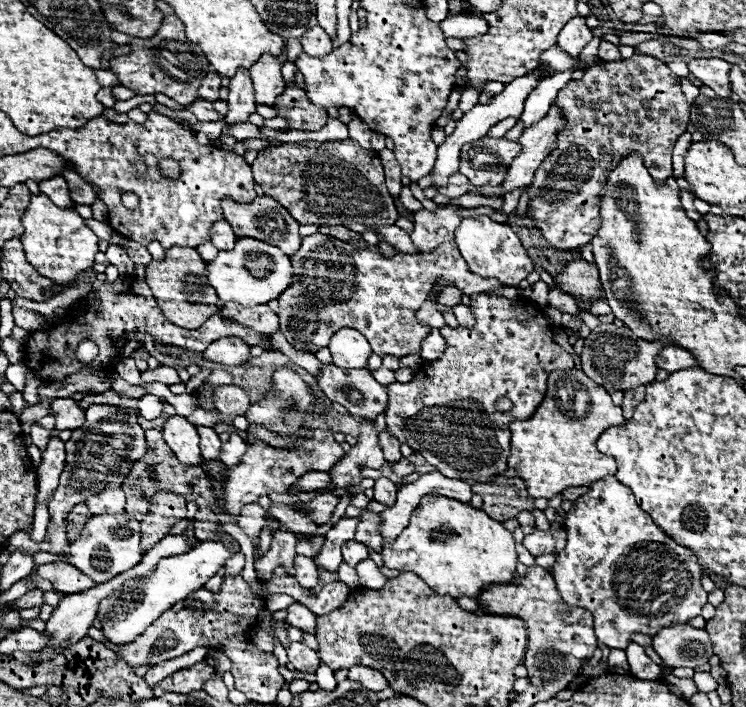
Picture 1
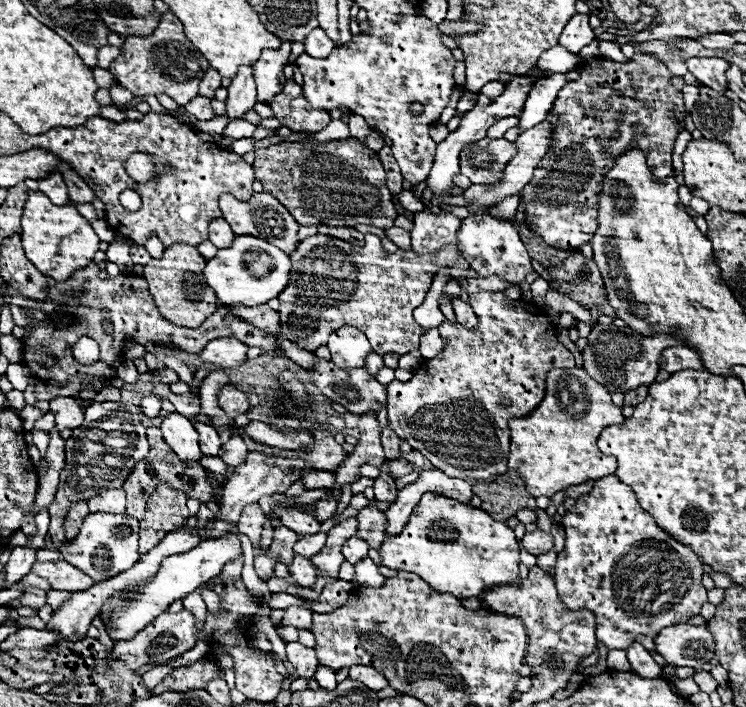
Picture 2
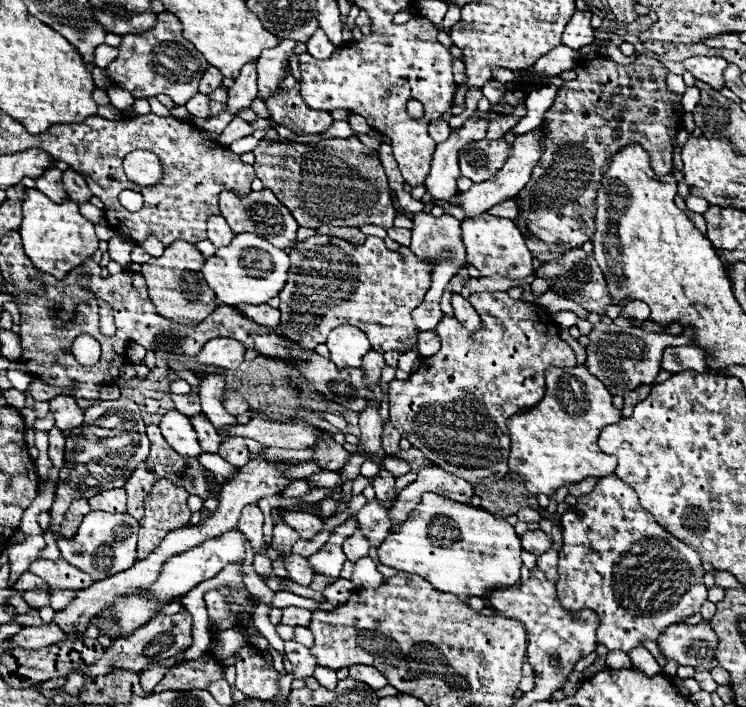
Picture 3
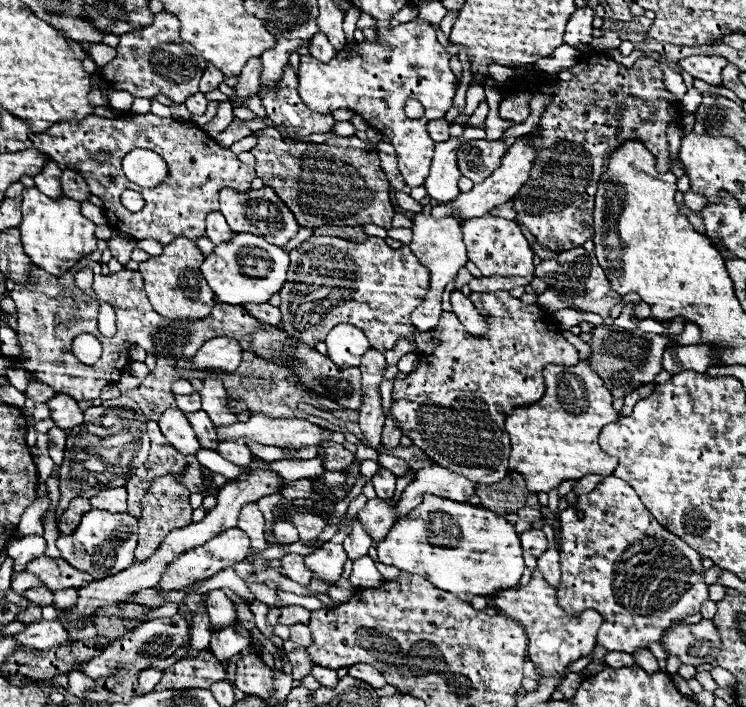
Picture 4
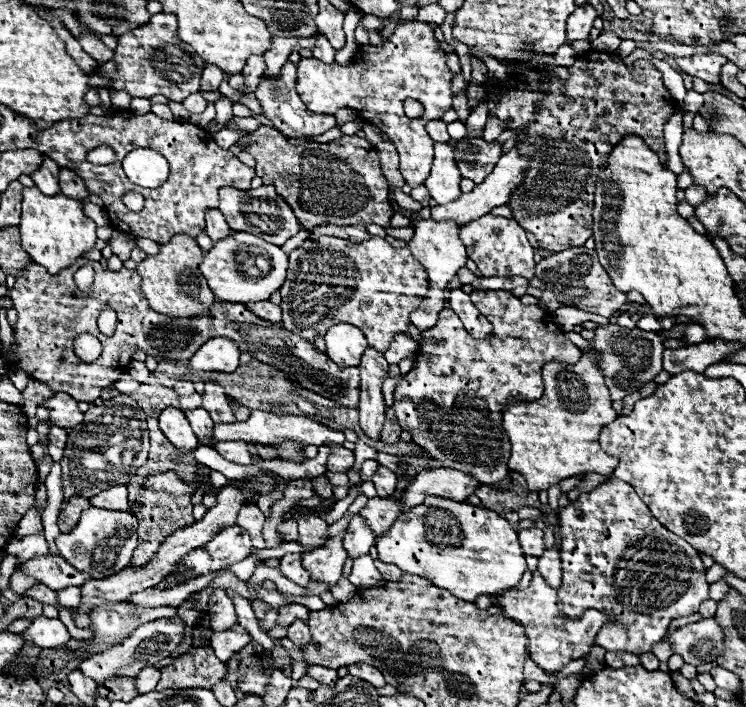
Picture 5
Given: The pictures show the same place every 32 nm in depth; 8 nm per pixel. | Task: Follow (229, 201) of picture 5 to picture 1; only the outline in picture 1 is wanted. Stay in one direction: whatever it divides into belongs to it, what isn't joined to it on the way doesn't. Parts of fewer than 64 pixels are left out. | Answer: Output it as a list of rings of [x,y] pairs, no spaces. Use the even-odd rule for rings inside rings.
[[[258,196],[252,204],[234,204],[234,200],[222,200],[222,210],[226,222],[234,228],[238,238],[256,238],[266,244],[278,246],[284,250],[284,254],[292,256],[300,248],[300,234],[298,234],[298,222],[288,214],[286,208],[282,208],[276,200],[270,196]]]

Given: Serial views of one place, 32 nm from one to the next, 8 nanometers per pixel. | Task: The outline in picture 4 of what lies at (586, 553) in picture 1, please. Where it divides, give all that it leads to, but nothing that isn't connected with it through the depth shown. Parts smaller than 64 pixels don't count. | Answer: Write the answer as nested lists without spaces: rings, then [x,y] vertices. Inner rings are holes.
[[[606,476],[590,494],[578,496],[578,502],[560,514],[560,526],[562,578],[558,584],[558,604],[570,616],[588,608],[600,612],[604,624],[598,630],[596,642],[610,652],[618,650],[630,654],[638,648],[646,648],[650,642],[658,642],[672,622],[700,612],[702,602],[708,600],[708,586],[704,584],[704,568],[698,552],[664,530],[624,480]]]

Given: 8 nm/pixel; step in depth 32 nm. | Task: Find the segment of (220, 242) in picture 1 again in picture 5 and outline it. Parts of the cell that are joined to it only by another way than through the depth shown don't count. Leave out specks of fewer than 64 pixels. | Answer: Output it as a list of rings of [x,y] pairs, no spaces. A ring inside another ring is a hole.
[[[208,210],[206,212],[206,234],[212,238],[212,242],[224,240],[232,230],[228,228],[224,216],[220,210]]]

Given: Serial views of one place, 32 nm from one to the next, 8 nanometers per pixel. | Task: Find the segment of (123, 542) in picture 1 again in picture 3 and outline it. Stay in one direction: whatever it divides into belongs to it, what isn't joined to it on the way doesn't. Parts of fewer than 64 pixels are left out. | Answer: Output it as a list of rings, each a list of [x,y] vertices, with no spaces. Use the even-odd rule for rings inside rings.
[[[94,510],[84,516],[76,536],[58,540],[58,548],[62,558],[68,560],[78,570],[90,574],[94,580],[104,580],[114,576],[116,572],[124,572],[132,568],[138,560],[136,556],[136,542],[138,542],[138,520],[128,514],[110,514]]]

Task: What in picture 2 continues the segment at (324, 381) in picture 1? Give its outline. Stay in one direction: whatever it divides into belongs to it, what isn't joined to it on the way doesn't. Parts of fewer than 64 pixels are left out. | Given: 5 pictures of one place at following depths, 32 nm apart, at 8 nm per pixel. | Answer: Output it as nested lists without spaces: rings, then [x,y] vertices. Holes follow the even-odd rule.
[[[316,358],[316,370],[310,372],[314,384],[318,386],[318,390],[332,402],[338,402],[342,404],[348,412],[352,414],[378,414],[384,406],[386,406],[386,386],[382,386],[380,382],[376,382],[366,368],[348,368],[348,370],[342,370],[342,368],[336,368],[332,362],[326,362],[326,360],[320,360]]]

